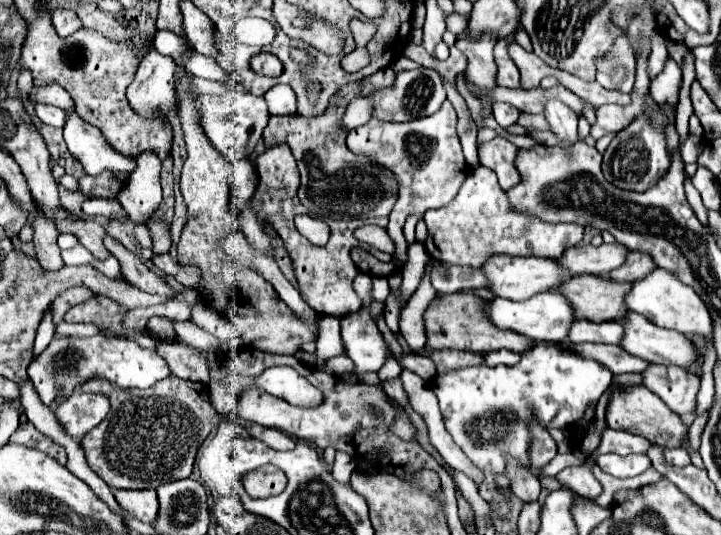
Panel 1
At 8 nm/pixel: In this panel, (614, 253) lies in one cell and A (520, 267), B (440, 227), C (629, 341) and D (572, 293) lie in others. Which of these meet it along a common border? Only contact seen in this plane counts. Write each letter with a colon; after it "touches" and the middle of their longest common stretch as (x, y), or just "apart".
A: touches (562, 267)
B: touches (567, 247)
C: apart
D: touches (588, 274)

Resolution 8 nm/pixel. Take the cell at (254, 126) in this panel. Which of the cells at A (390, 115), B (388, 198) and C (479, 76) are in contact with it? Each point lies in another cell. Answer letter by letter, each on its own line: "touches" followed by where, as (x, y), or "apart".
A: apart
B: touches (265, 126)
C: apart

